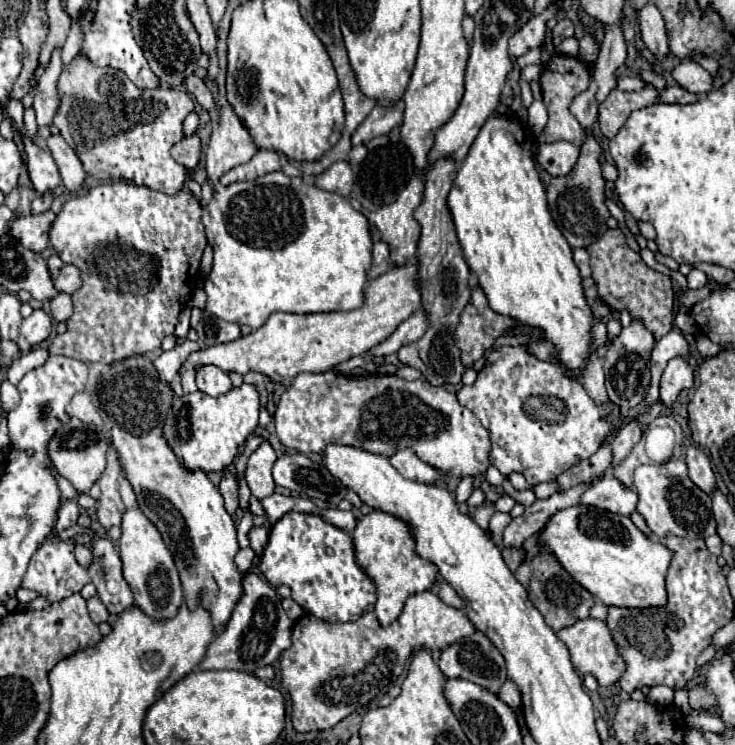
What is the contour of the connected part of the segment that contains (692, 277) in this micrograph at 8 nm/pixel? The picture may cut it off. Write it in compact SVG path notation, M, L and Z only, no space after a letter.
M692 268L686 278L688 278L688 288L702 288L702 286L708 284L706 274L702 270L698 270L698 268Z

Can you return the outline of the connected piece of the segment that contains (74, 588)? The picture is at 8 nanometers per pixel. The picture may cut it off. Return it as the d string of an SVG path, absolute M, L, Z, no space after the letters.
M48 538L30 558L28 570L22 578L22 588L34 590L36 594L40 594L42 598L46 598L48 602L60 602L64 598L68 598L74 592L80 592L84 584L88 584L88 572L76 562L74 558L74 548L70 544L66 544L64 540L58 538Z

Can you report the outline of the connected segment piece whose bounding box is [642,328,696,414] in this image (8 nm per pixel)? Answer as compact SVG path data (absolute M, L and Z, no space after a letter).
M672 328L666 336L662 336L656 344L654 344L654 350L652 350L652 382L650 382L650 388L646 392L646 398L644 398L644 414L650 412L650 406L654 402L658 402L658 386L660 386L660 376L668 364L668 360L676 358L676 356L682 356L692 368L696 368L696 358L688 352L688 342L686 338L680 334L680 330Z

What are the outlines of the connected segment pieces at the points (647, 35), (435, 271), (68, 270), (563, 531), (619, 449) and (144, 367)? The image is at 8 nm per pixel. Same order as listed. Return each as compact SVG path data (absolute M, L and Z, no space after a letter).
M648 4L638 12L638 22L640 22L640 32L646 48L656 56L656 58L666 58L668 56L668 38L666 38L666 28L664 20L658 12L656 6Z
M438 160L430 166L426 174L426 190L420 208L414 212L416 220L422 226L422 238L418 244L418 260L420 260L420 282L422 282L422 308L430 314L428 332L414 344L406 344L398 350L398 360L406 366L420 368L424 380L430 384L442 386L448 382L460 382L464 366L460 364L460 352L456 352L452 332L456 330L458 316L470 300L468 286L468 264L464 262L462 248L456 238L454 222L450 210L446 206L446 196L452 188L452 180L456 174L456 166L452 160Z
M72 264L62 266L62 270L60 270L58 278L54 280L54 284L56 284L56 288L58 288L60 292L74 294L74 292L82 286L82 276L80 276L80 270L78 270L76 266L72 266Z
M578 504L554 514L540 540L542 552L556 554L560 564L574 576L574 580L606 606L666 606L664 580L674 552L666 548L666 544L650 540L628 516Z
M632 418L612 442L612 464L610 464L612 468L616 468L630 454L630 450L638 444L640 436L642 436L642 428L638 426L638 420Z
M130 356L124 360L118 360L104 370L100 370L96 378L96 390L94 390L94 406L102 418L104 430L108 430L112 446L116 448L120 462L124 466L124 472L136 492L138 508L156 524L160 534L164 536L164 542L172 550L172 556L176 560L176 568L180 572L180 580L184 586L184 600L188 608L198 606L198 596L202 596L202 606L208 608L212 614L212 622L216 630L224 630L224 626L230 620L232 610L236 608L236 600L240 600L240 580L242 574L238 572L234 564L234 556L240 550L236 540L236 526L230 518L230 514L224 508L224 498L218 492L218 488L212 484L206 472L202 470L188 470L180 464L174 450L166 442L162 434L162 426L168 414L168 408L174 402L174 392L170 384L162 382L158 378L158 370L154 368L154 362L150 356Z

